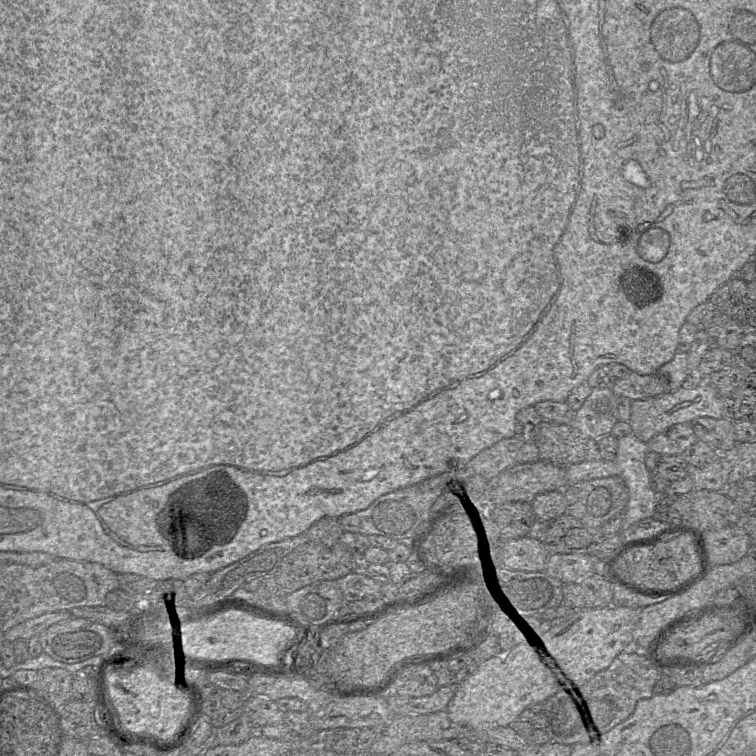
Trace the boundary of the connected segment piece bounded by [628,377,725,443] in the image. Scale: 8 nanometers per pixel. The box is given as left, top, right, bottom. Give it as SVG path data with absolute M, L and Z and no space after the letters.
M704 377L694 388L681 386L658 396L631 401L631 414L628 421L632 427L632 434L645 443L677 424L693 423L701 417L725 418L724 397L721 396L710 380Z

